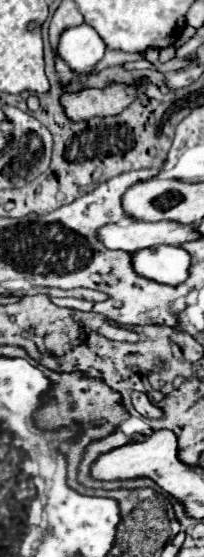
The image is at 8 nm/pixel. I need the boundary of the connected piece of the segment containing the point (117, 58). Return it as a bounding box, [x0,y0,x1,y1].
[90,50,144,74]

